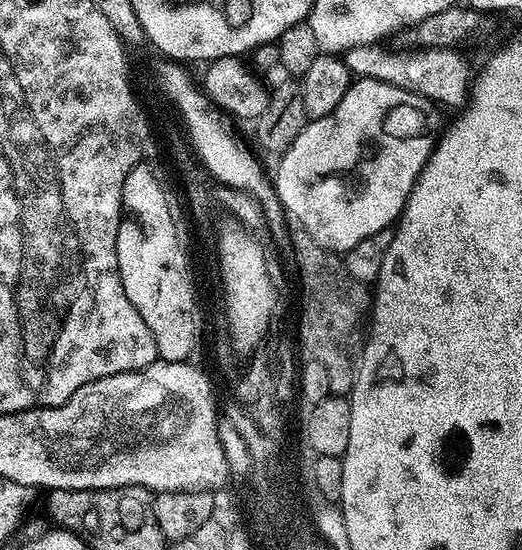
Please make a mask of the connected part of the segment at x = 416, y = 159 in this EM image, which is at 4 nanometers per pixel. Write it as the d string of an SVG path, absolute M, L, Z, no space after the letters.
M355 78L351 82L348 93L344 93L344 101L340 101L340 105L336 105L336 109L332 109L332 113L328 113L328 117L309 120L306 128L300 133L300 137L296 137L296 141L292 141L290 148L277 160L278 177L276 176L276 183L282 189L290 187L288 211L295 220L298 218L297 226L301 230L307 231L321 247L335 253L348 252L352 249L352 245L364 241L364 237L372 237L376 233L387 230L397 220L398 216L402 214L406 198L410 196L410 191L414 188L414 182L417 181L418 175L428 161L430 152L434 149L436 142L434 122L438 119L438 115L434 111L437 111L435 104L431 103L423 95L417 95L415 91L405 91L396 85L388 85L384 81L376 81L375 79Z

